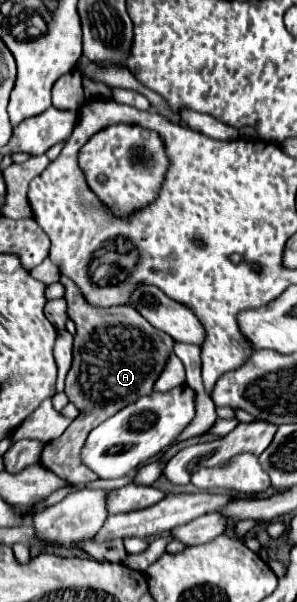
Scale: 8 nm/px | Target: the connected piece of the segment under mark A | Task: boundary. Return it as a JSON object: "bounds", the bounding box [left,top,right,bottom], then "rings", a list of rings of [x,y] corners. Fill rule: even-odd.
{"bounds":[41,276,175,486],"rings":[[[61,276],[59,282],[67,288],[65,300],[69,304],[69,318],[77,326],[73,342],[73,364],[65,380],[65,394],[81,414],[57,440],[45,444],[41,464],[59,478],[85,486],[87,482],[97,480],[97,474],[93,474],[93,470],[89,470],[89,466],[85,466],[79,456],[85,438],[103,420],[153,390],[153,382],[163,372],[175,342],[165,332],[153,328],[135,308],[93,308],[89,302],[85,302],[85,296],[81,296],[81,290],[77,290],[77,284],[71,278]]]}

